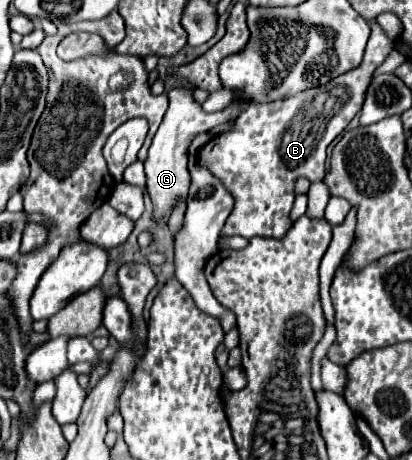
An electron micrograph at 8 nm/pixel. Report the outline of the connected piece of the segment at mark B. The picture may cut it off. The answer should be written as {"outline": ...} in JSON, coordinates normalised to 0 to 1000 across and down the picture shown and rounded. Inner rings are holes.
{"outline":[[[898,41],[898,85],[879,137],[806,172],[782,189],[733,198],[689,220],[602,228],[568,263],[568,276],[515,298],[481,333],[481,346],[553,407],[568,424],[568,459],[549,476],[539,511],[689,515],[709,493],[704,459],[714,446],[714,398],[743,385],[752,398],[786,393],[791,324],[845,276],[854,254],[883,228],[883,202],[908,154],[951,111],[951,89],[932,63]]]}

